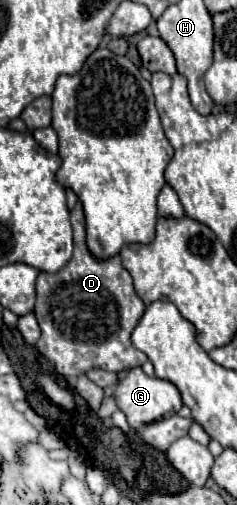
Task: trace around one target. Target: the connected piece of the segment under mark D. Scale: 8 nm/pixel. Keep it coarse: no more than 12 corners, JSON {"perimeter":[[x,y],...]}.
{"perimeter":[[70,212],[72,260],[38,274],[40,354],[60,376],[122,372],[144,314],[120,256],[86,248]]}

